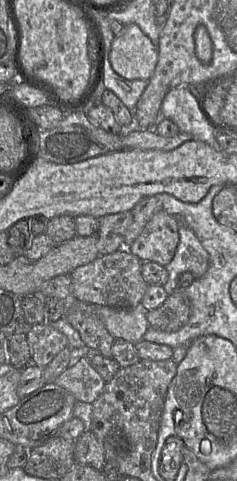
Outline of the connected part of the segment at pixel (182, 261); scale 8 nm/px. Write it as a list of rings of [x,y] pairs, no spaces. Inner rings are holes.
[[[179,225],[179,244],[172,261],[165,267],[168,281],[163,287],[170,295],[178,288],[178,279],[184,272],[190,272],[196,279],[208,270],[209,254],[191,228]]]

